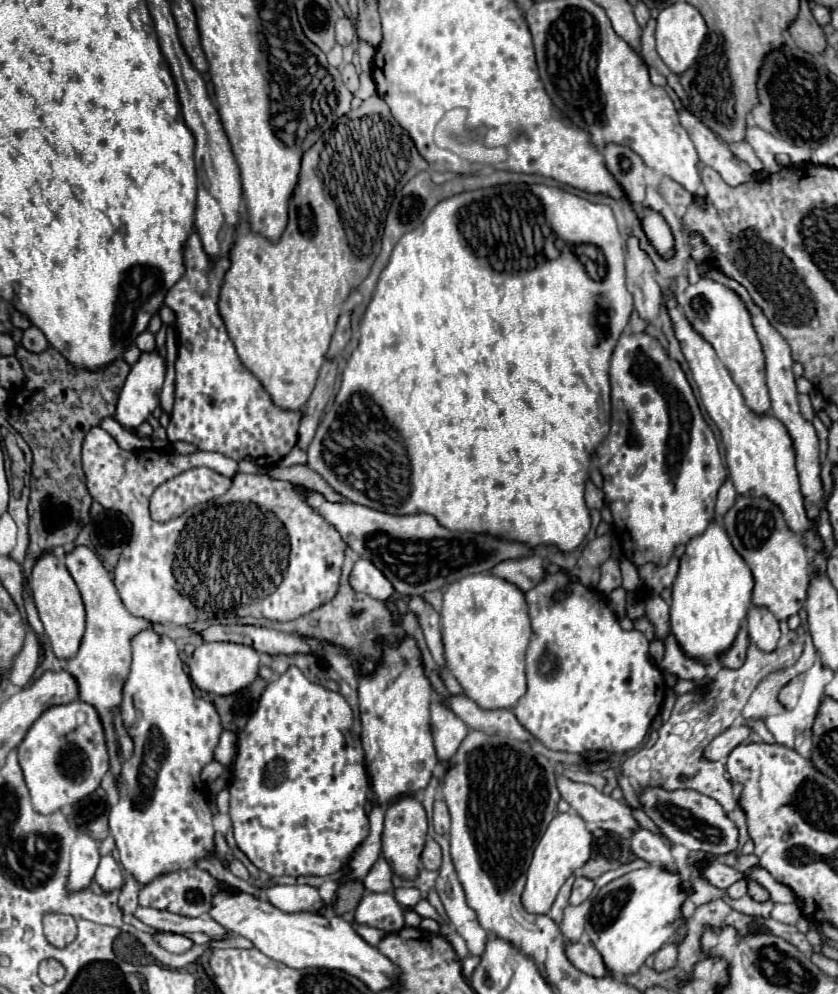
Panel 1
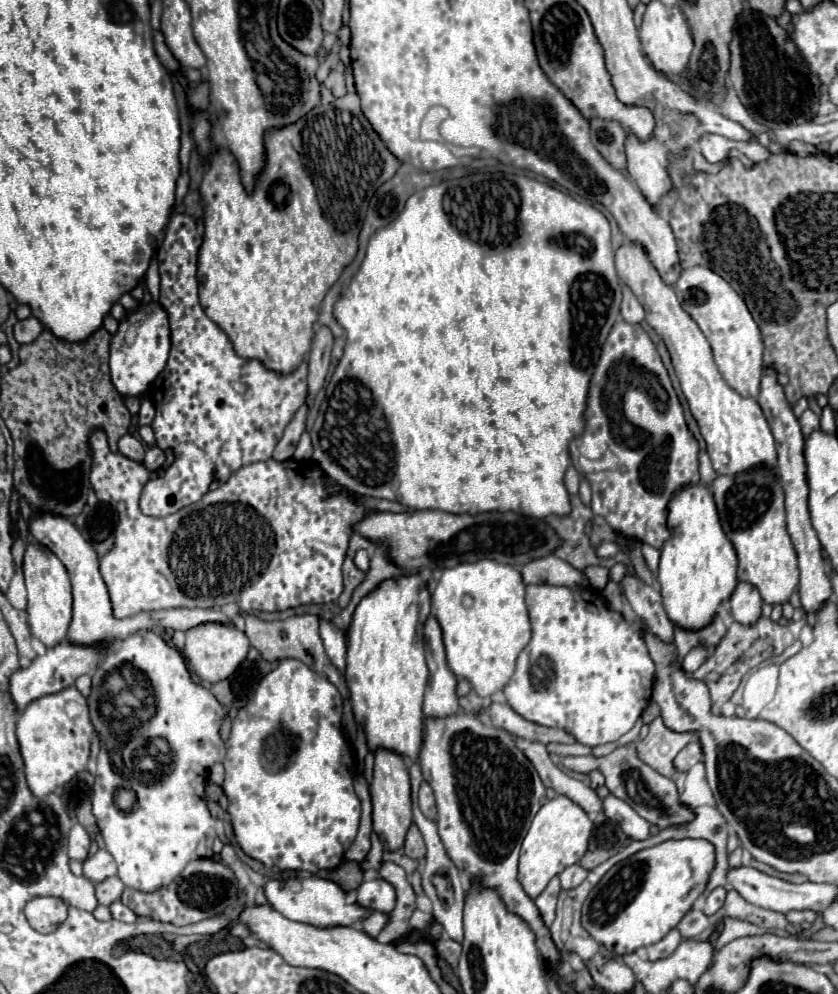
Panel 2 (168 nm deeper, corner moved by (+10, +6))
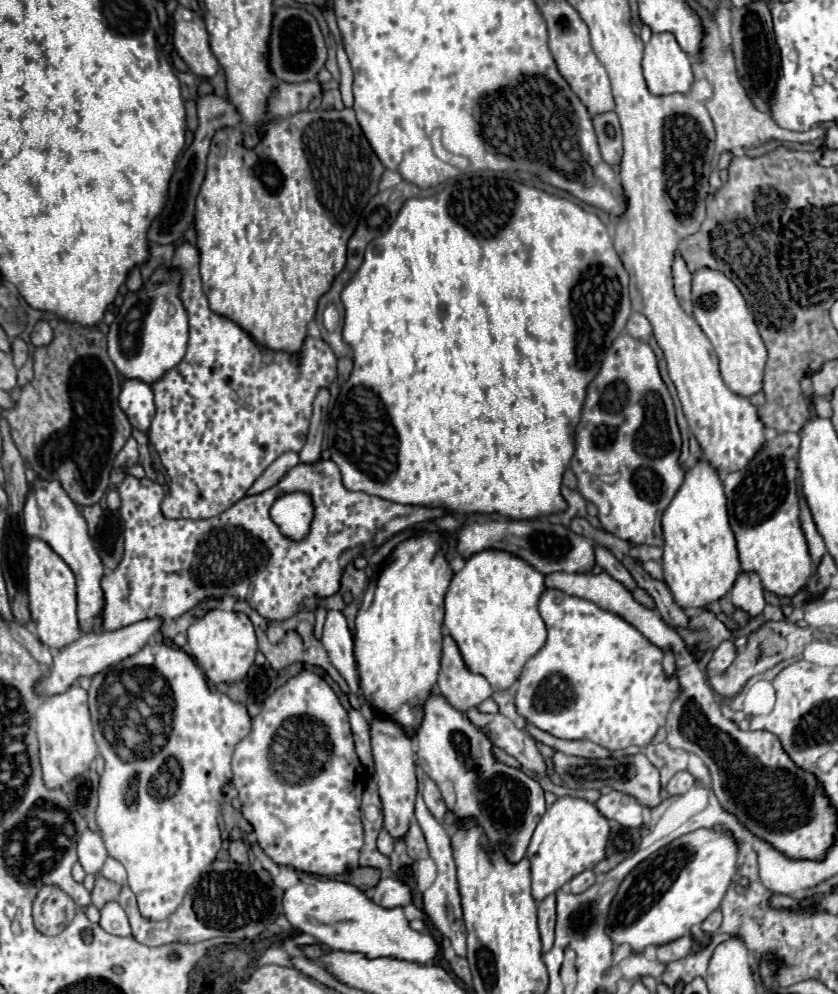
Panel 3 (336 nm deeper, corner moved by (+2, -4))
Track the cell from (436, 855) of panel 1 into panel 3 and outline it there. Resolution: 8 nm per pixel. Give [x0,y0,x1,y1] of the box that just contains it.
[404,820,428,860]

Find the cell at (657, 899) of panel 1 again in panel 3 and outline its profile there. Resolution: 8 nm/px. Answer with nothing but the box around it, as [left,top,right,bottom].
[606,828,740,952]

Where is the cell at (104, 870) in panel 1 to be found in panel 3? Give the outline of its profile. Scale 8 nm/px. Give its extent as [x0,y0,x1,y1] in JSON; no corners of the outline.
[100,858,126,886]

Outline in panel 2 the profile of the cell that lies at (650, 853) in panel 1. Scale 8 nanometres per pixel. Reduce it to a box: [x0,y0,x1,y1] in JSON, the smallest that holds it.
[604,794,650,840]

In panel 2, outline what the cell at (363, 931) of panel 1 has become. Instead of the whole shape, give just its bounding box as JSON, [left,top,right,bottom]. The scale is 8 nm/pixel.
[362,912,388,938]

